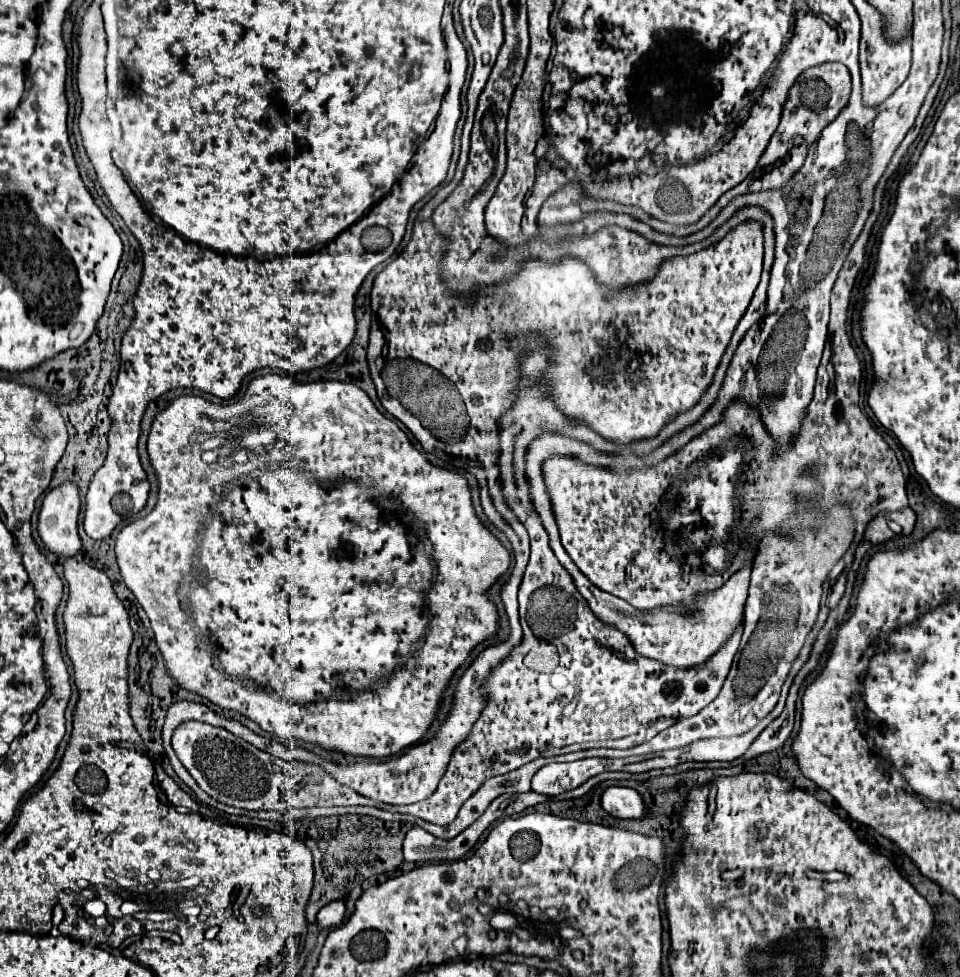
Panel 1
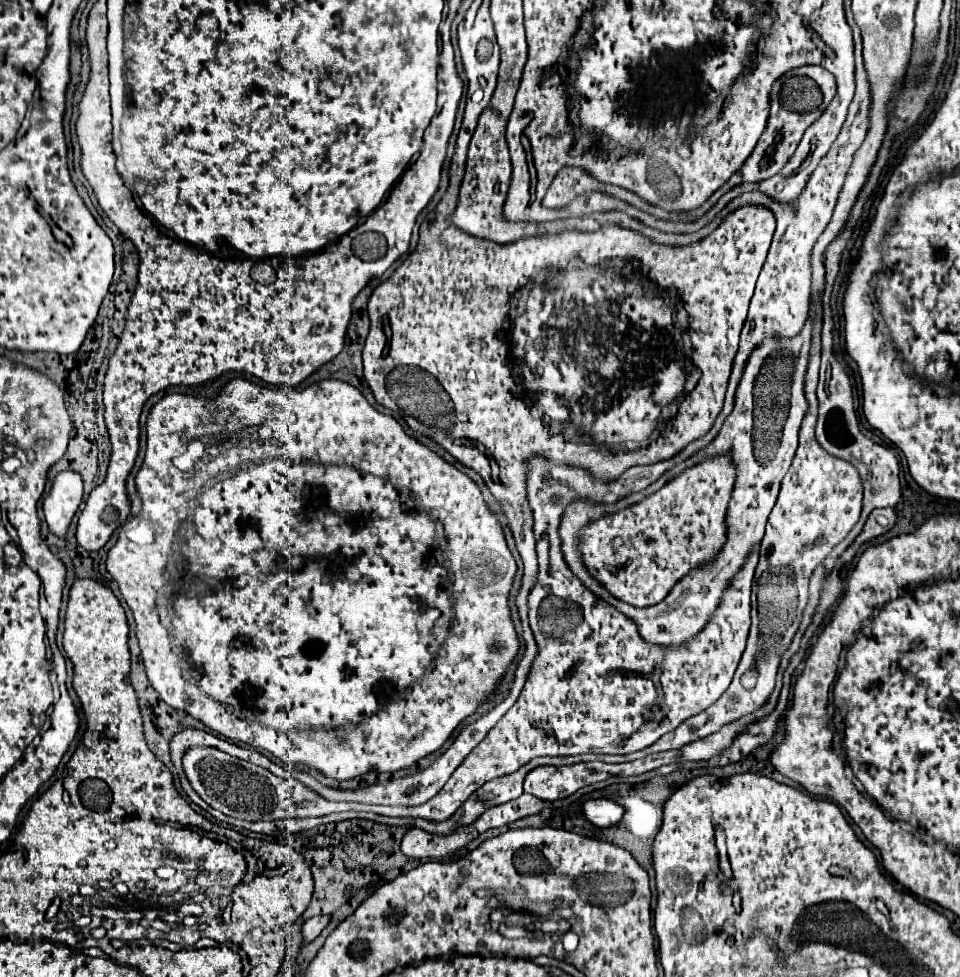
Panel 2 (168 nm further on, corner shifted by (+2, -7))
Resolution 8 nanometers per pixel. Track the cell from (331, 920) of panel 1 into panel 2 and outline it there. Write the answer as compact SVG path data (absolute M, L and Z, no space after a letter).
M313 916L313 918L305 920L303 930L301 930L303 940L305 940L305 942L315 940L315 938L321 934L321 930L327 926L327 924L329 924L329 916Z

